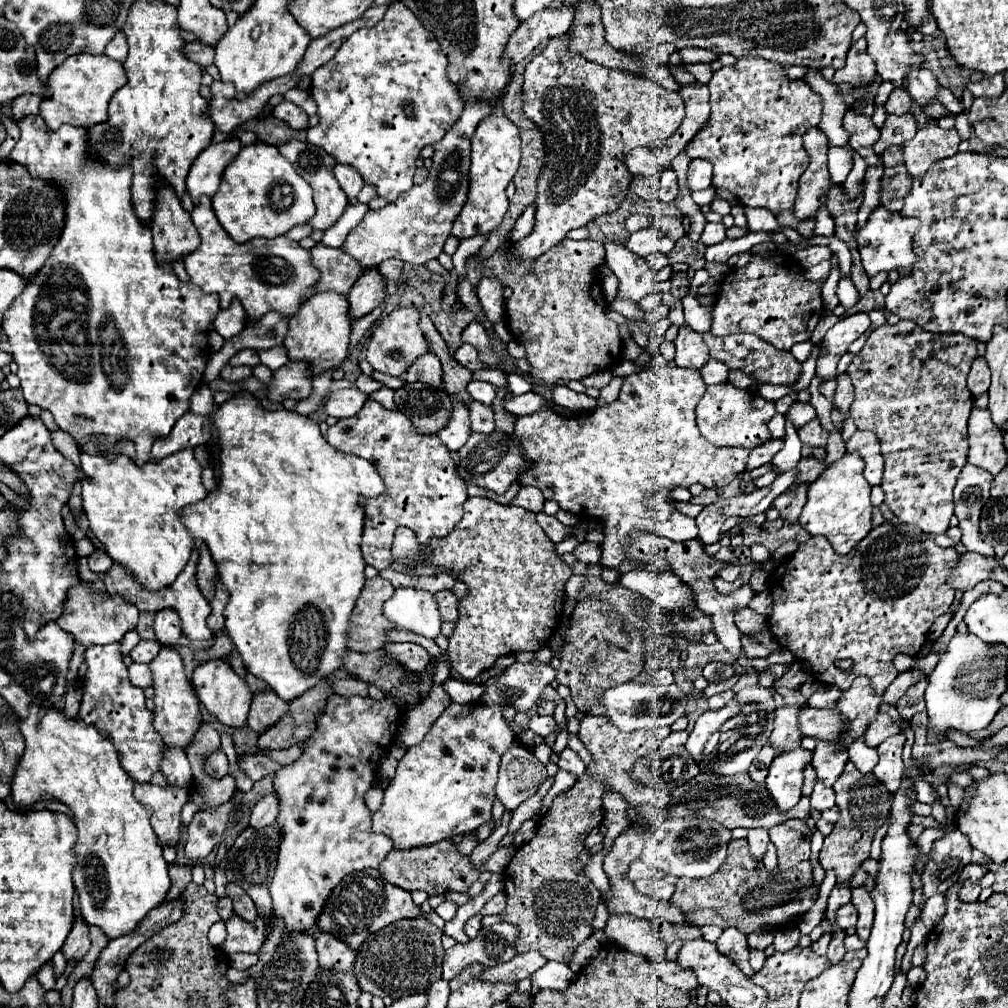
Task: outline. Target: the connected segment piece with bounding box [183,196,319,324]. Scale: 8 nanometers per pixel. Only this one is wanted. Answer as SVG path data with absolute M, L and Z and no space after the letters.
M201 196L201 204L193 208L191 220L199 230L201 246L185 256L185 270L191 282L205 294L219 294L221 308L239 300L245 308L247 322L255 324L267 312L279 312L283 318L291 318L315 294L313 286L319 280L319 270L311 264L311 252L303 250L295 240L279 236L275 240L255 238L245 244L235 244L219 224L209 196Z

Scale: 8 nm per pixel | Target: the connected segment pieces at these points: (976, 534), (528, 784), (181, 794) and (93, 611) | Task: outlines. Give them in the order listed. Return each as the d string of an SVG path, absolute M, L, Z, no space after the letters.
M965 464L955 486L955 516L959 518L959 528L963 530L961 544L967 546L971 552L995 558L995 552L983 542L979 530L981 510L991 496L991 482L993 474L973 464Z
M516 742L501 759L497 788L495 788L497 790L497 800L501 800L507 810L515 810L523 800L527 800L529 796L533 796L537 792L539 784L545 782L545 778L547 778L545 764L541 764L529 748Z
M135 784L135 798L139 804L147 806L153 816L151 824L159 838L159 846L177 846L181 840L181 808L189 800L189 790L179 786L155 786L155 784Z
M81 582L79 586L71 588L69 600L65 602L65 614L57 620L57 624L61 626L61 630L71 634L75 642L89 648L93 644L121 642L127 632L137 628L137 620L139 620L139 610L135 606L127 604L123 598L111 598L109 594L97 596L87 588L85 582Z

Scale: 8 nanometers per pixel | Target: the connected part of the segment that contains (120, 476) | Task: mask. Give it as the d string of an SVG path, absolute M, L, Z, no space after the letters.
M191 448L165 456L159 462L149 462L135 466L129 456L119 456L115 462L107 462L103 456L81 456L81 470L87 480L83 480L83 510L89 520L89 528L95 532L97 540L103 544L103 550L133 574L133 578L145 586L145 590L157 592L171 584L179 572L185 568L195 542L189 530L181 522L181 508L195 504L207 496L205 486L201 484L201 464L195 460Z

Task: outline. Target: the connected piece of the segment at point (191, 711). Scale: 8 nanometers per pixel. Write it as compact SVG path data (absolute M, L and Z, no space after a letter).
M163 646L161 652L157 654L157 658L149 664L151 674L153 674L153 688L155 688L155 710L153 710L153 726L155 732L163 738L165 746L177 746L177 748L187 748L197 730L203 724L201 718L201 708L199 708L199 700L193 694L193 688L185 676L183 670L183 662L181 656L177 654L175 648Z

